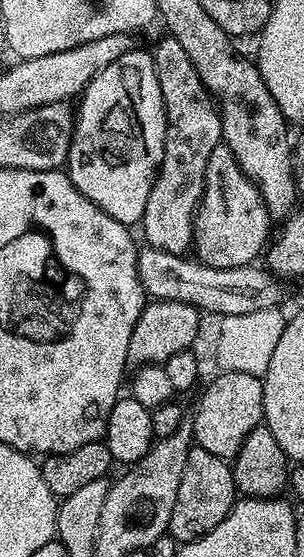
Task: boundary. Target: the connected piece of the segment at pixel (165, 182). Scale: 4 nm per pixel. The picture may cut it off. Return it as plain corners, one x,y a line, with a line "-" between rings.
168,35
162,38
151,52
165,108
165,146
139,229
145,232
145,245
185,255
193,243
193,218
205,190
207,159
211,159
213,148
222,144
221,110
187,59
187,51
179,47
179,39

